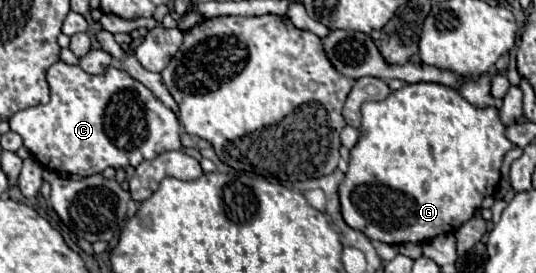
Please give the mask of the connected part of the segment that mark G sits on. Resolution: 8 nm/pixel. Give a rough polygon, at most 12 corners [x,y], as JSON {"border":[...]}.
{"border":[[439,83],[365,103],[339,185],[389,245],[457,231],[515,145]]}

